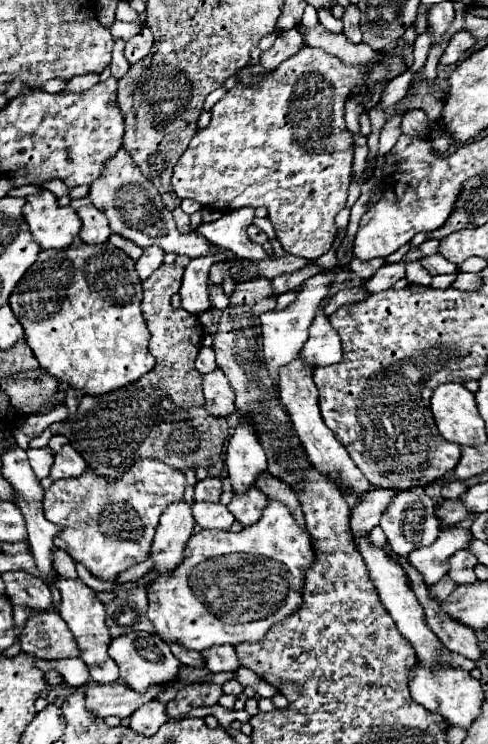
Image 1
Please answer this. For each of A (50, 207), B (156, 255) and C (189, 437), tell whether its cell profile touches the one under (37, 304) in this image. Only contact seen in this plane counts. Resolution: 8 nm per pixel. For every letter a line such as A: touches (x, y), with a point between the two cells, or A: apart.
A: touches (61, 248)
B: touches (137, 272)
C: touches (147, 349)

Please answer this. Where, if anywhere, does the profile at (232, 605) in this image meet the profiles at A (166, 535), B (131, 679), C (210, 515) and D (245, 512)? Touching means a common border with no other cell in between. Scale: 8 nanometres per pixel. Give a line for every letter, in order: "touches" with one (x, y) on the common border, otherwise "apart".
A: touches (178, 565)
B: touches (160, 637)
C: touches (216, 528)
D: touches (260, 517)

